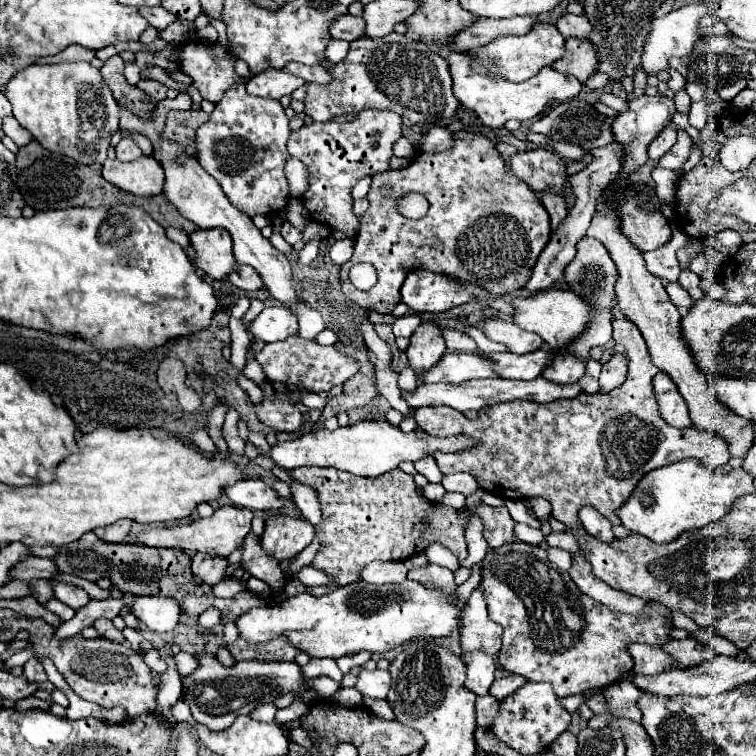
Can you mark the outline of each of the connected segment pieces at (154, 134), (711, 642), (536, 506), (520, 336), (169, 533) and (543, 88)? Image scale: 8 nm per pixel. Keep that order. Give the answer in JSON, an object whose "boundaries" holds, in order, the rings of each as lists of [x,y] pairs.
{"boundaries":[[[[186,92],[178,94],[176,100],[162,100],[158,104],[158,108],[154,110],[154,118],[152,120],[140,120],[138,116],[134,116],[130,110],[124,110],[120,108],[120,128],[124,130],[136,130],[144,136],[148,136],[154,144],[154,154],[158,158],[158,162],[164,166],[164,172],[166,172],[166,184],[164,184],[164,194],[166,198],[180,210],[180,214],[184,218],[188,218],[190,222],[194,222],[198,228],[212,228],[212,226],[220,226],[220,228],[226,228],[234,240],[234,258],[236,262],[240,264],[248,264],[252,268],[258,270],[258,274],[262,276],[268,292],[272,294],[272,298],[280,300],[282,304],[290,306],[290,304],[296,304],[298,298],[296,298],[296,288],[294,288],[294,280],[292,280],[292,270],[290,270],[290,264],[286,260],[286,256],[282,252],[278,252],[270,240],[266,240],[260,230],[254,226],[252,218],[246,216],[244,212],[240,212],[238,208],[234,208],[230,204],[230,200],[226,198],[226,194],[222,192],[220,184],[208,176],[208,172],[204,172],[204,168],[198,164],[196,158],[190,158],[182,152],[180,146],[168,142],[168,140],[162,140],[158,134],[160,130],[164,128],[164,116],[168,110],[176,108],[176,110],[188,110],[192,106],[190,102],[190,96]]],[[[698,632],[698,634],[692,634],[692,636],[706,642],[708,646],[712,646],[718,654],[726,654],[730,658],[738,658],[738,654],[740,654],[740,650],[730,640],[726,640],[722,636],[714,636],[714,634],[706,634],[706,632]]],[[[532,498],[532,500],[528,500],[528,504],[530,504],[530,508],[532,508],[532,512],[534,512],[536,518],[544,520],[544,518],[550,516],[552,508],[548,506],[548,502],[544,502],[544,498]]],[[[502,318],[484,320],[482,330],[490,340],[506,344],[508,350],[514,352],[514,354],[526,354],[526,352],[532,352],[532,350],[540,350],[542,344],[544,344],[544,340],[540,340],[540,336],[526,332],[526,330],[518,328],[516,324],[506,322]]],[[[224,506],[214,512],[210,518],[200,518],[186,526],[172,526],[172,528],[152,528],[142,532],[138,540],[146,546],[164,546],[164,548],[180,548],[190,552],[202,552],[214,558],[228,558],[236,548],[242,546],[244,538],[250,534],[252,528],[252,512],[248,508]]],[[[451,51],[448,54],[448,64],[450,64],[452,82],[454,82],[454,96],[460,100],[464,108],[472,110],[488,128],[504,128],[506,120],[512,120],[512,118],[520,122],[534,120],[544,110],[546,104],[572,100],[582,90],[582,84],[574,76],[560,74],[551,66],[545,66],[534,78],[526,82],[510,82],[492,75],[483,65],[470,59],[469,52]]]]}

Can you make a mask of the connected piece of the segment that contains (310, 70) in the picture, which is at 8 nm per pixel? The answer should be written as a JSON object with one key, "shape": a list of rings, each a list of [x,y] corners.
{"shape":[[[296,62],[286,64],[284,72],[298,76],[304,82],[316,82],[316,84],[328,84],[332,78],[332,76],[328,76],[328,70],[322,66],[306,66],[306,64],[296,64]]]}

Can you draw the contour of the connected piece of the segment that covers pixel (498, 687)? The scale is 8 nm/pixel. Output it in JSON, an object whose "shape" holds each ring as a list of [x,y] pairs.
{"shape":[[[510,674],[510,676],[506,676],[506,678],[494,680],[492,686],[490,686],[490,690],[488,690],[488,694],[494,696],[494,698],[498,698],[498,700],[504,700],[504,696],[510,696],[510,694],[512,694],[516,688],[520,688],[522,684],[524,684],[522,676]]]}

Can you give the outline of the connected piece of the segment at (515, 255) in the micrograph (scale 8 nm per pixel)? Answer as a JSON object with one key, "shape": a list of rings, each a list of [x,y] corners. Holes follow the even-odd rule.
{"shape":[[[460,130],[456,132],[456,142],[452,148],[440,154],[416,156],[414,162],[402,170],[386,170],[372,176],[372,188],[368,192],[370,208],[360,218],[360,232],[354,238],[354,256],[350,262],[340,266],[342,292],[354,300],[358,306],[376,310],[380,314],[390,314],[400,302],[400,286],[408,272],[422,268],[438,274],[448,274],[456,280],[476,284],[492,294],[508,294],[520,290],[532,276],[532,268],[550,240],[550,218],[538,200],[538,194],[520,182],[512,170],[506,166],[504,158],[494,148],[494,142],[478,132]],[[390,184],[392,194],[382,196],[382,186]],[[408,192],[420,192],[428,198],[430,208],[422,220],[406,220],[396,212],[396,200]],[[358,262],[370,262],[376,268],[378,282],[362,292],[352,282],[348,282],[348,270]]]}

